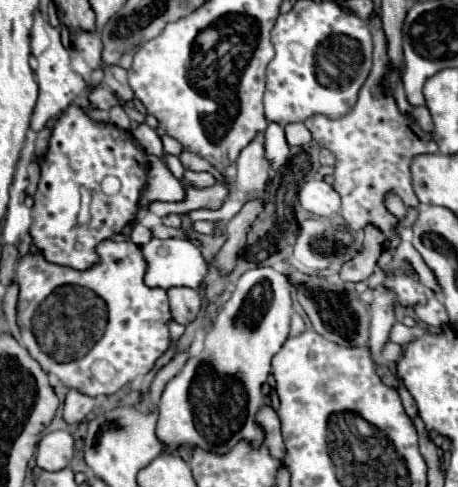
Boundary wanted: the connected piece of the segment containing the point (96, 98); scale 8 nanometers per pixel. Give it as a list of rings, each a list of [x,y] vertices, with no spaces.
[[[97,85],[91,93],[89,93],[89,101],[93,107],[99,107],[99,109],[109,109],[113,105],[117,105],[117,97],[105,89],[103,85]]]

